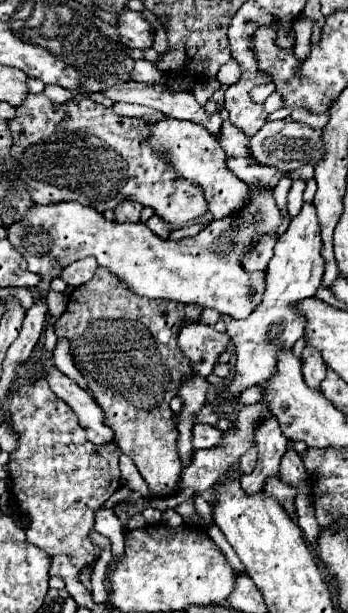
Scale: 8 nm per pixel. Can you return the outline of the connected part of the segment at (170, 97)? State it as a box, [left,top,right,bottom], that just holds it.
[101,80,221,136]

